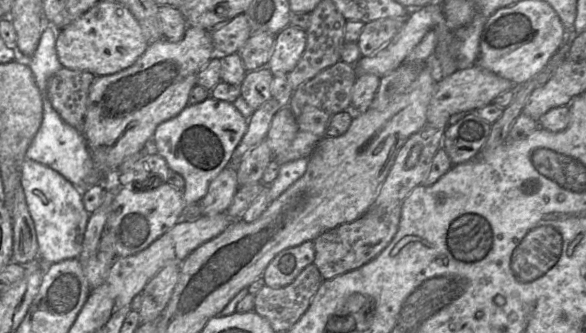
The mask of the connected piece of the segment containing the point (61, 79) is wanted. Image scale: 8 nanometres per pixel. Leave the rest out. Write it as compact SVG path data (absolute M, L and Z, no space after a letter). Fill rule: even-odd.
M62 67L48 81L48 99L62 120L83 131L89 89L95 75Z

